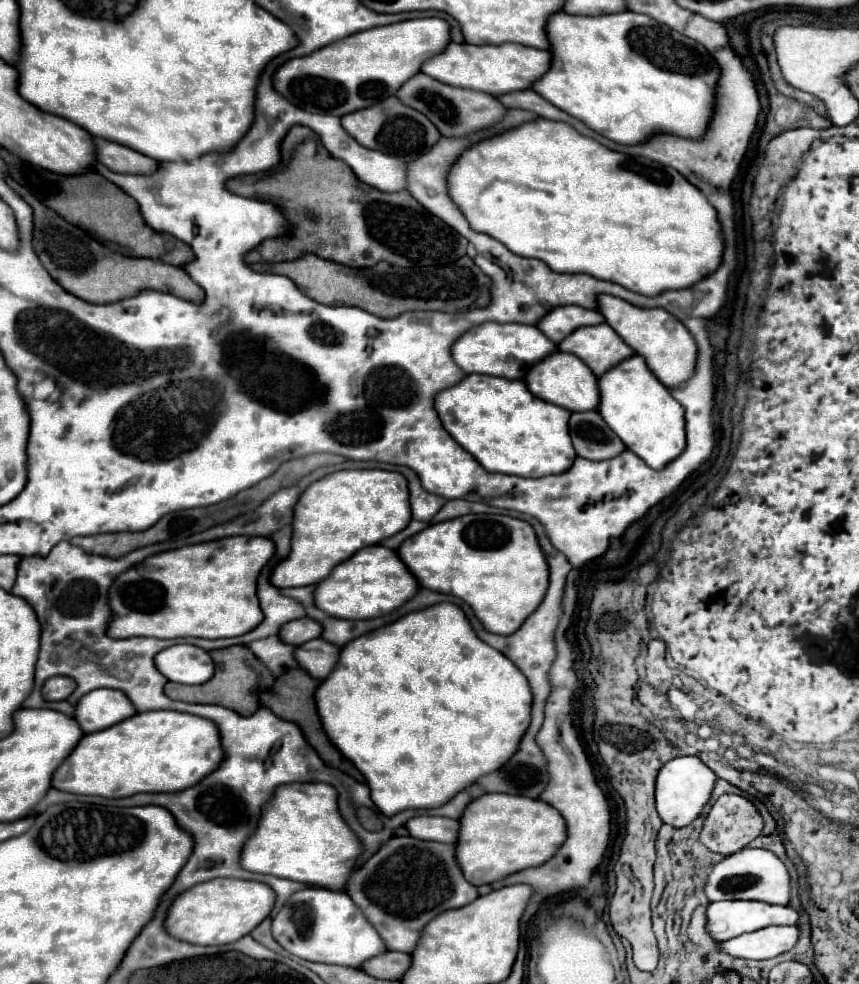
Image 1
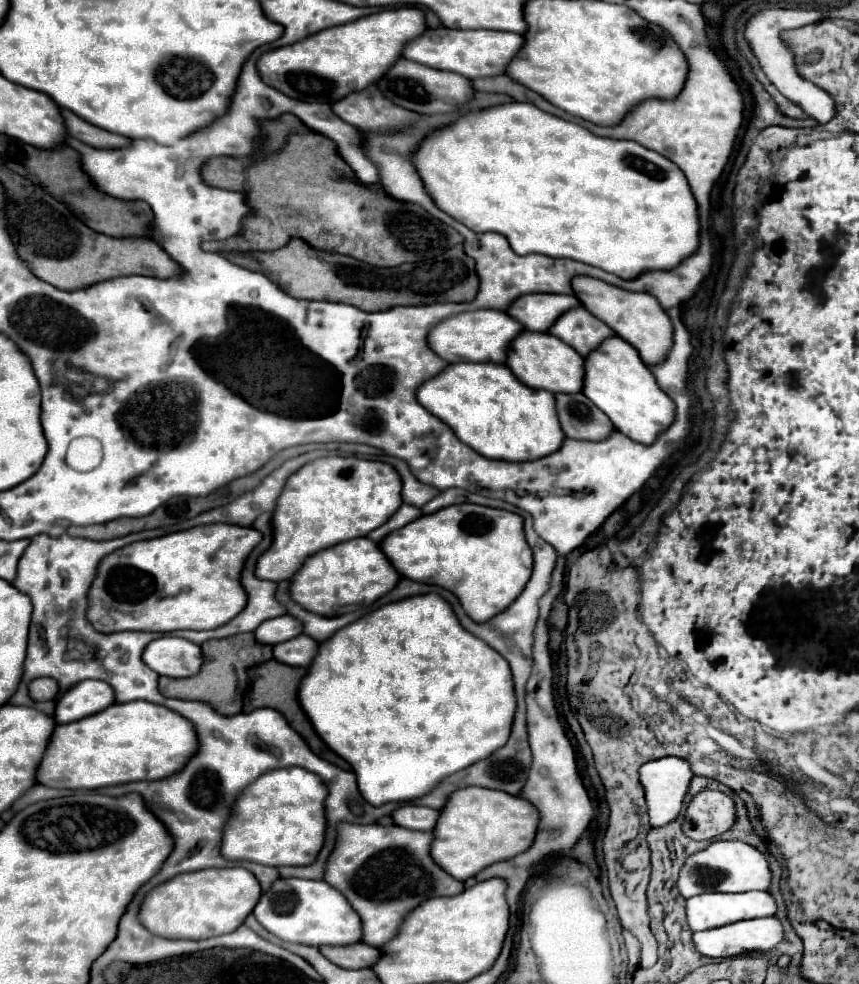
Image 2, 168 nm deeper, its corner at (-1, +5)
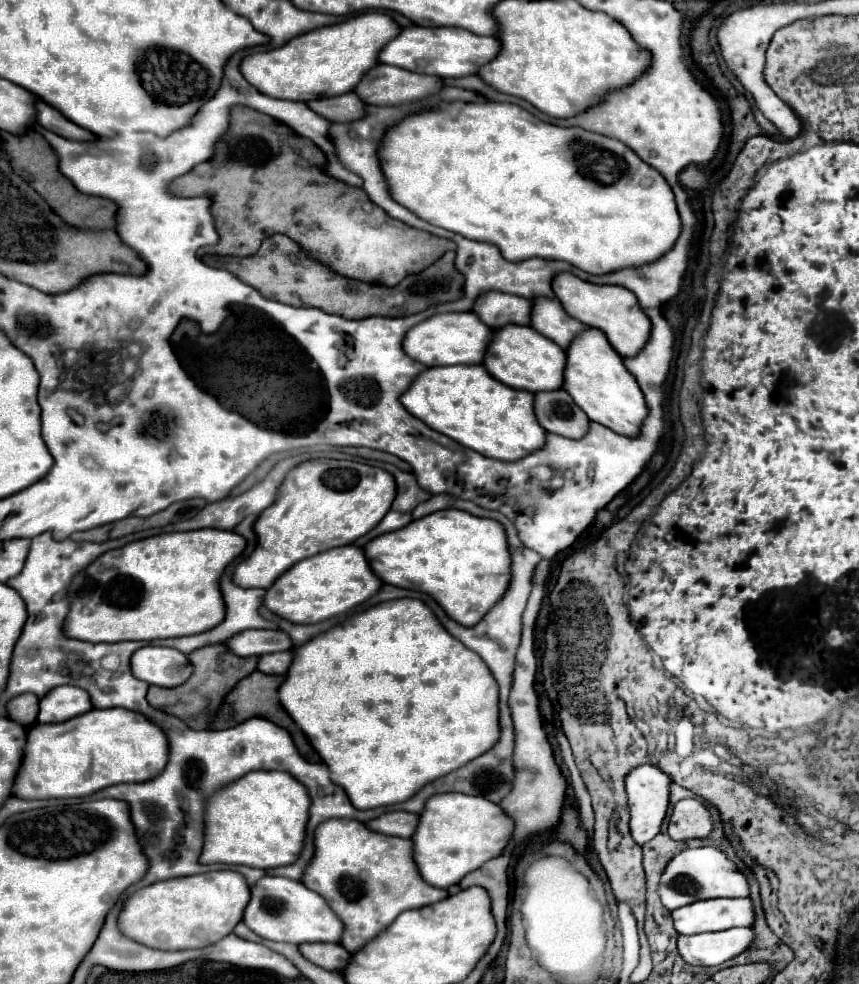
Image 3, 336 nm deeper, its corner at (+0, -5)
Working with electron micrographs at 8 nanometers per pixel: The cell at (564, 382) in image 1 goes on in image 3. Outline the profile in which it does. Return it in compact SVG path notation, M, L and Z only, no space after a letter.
M504 326L494 330L492 342L484 356L484 366L496 380L508 384L516 390L528 392L552 392L552 388L564 386L564 368L566 368L566 352L552 344L552 340L540 336L530 326Z

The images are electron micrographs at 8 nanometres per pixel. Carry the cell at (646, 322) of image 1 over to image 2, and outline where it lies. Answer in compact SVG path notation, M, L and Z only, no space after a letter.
M575 276L571 280L575 298L583 304L585 310L589 310L593 316L597 316L601 322L605 322L619 338L629 342L637 352L639 358L651 366L653 362L659 362L665 356L665 350L673 344L671 336L671 322L665 310L659 306L659 302L651 294L643 292L629 292L617 286L611 286L603 280L595 280L591 276Z

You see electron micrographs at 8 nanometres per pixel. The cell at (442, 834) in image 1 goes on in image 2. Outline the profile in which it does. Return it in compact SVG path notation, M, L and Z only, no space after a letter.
M401 806L391 814L393 822L403 828L411 830L433 830L439 810L427 808L427 806Z

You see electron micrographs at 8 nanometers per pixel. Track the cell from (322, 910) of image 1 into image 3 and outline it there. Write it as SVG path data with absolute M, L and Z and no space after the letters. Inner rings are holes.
M264 876L258 880L256 886L252 886L252 898L244 912L244 924L256 932L264 940L274 942L288 942L288 944L306 944L306 942L340 942L342 926L340 918L328 908L328 902L304 888L302 882L294 882L290 878L278 878L278 876ZM276 934L290 934L290 936L276 936Z

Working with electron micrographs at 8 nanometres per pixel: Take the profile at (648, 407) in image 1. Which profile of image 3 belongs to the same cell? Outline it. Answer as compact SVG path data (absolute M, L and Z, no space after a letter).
M586 330L576 336L572 346L566 350L568 362L564 372L564 390L576 400L576 404L586 412L592 422L608 426L616 434L636 436L644 416L648 416L648 404L644 404L644 394L636 378L624 368L620 354L608 344L600 330Z

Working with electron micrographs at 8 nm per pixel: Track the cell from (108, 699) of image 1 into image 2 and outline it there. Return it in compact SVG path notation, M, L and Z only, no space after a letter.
M83 680L71 686L55 704L53 718L57 724L75 722L89 714L101 712L115 702L111 686L101 680Z

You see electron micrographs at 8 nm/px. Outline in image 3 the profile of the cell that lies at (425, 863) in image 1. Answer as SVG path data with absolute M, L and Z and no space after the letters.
M340 818L326 820L316 828L316 854L306 868L302 882L306 888L324 896L330 908L340 916L340 920L344 922L344 934L340 944L352 954L364 948L380 932L384 932L388 924L392 924L394 918L404 910L422 908L446 900L450 896L448 890L434 888L420 876L420 870L412 858L412 840L398 836L384 836L380 832L366 828L362 822L340 820Z

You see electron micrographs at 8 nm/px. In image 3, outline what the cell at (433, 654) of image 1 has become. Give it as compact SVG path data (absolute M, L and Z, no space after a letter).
M402 598L402 600L390 600L384 604L378 604L370 610L354 614L348 622L334 626L332 630L312 638L308 644L294 648L294 662L292 668L288 670L286 680L282 682L278 690L278 698L286 712L292 716L292 720L302 728L302 732L308 736L316 752L322 756L322 760L330 768L332 782L342 786L358 810L370 810L378 806L390 806L390 804L400 804L412 798L422 786L428 782L446 776L464 764L472 762L474 758L486 754L492 744L500 738L500 710L498 710L498 684L484 664L484 660L472 652L470 648L464 648L460 640L456 640L432 614L432 610L422 602L414 598Z

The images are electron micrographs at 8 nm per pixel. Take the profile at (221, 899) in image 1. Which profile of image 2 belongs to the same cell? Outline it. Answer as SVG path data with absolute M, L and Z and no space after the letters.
M205 868L201 872L185 872L155 886L139 906L139 922L161 938L203 940L209 936L233 932L251 914L261 886L257 878L241 868Z

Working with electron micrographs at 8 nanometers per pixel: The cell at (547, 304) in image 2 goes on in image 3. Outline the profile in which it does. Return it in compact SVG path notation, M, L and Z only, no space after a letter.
M488 292L476 300L474 312L480 316L480 320L486 326L498 330L508 324L530 326L532 306L534 306L532 300L522 296L512 296L504 292Z

